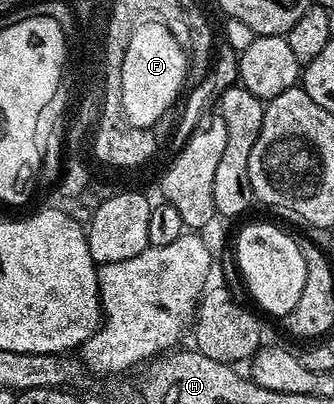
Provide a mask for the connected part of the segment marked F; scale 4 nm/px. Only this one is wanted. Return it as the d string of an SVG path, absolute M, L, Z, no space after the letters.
M148 24L148 28L139 28L136 36L130 38L125 48L125 56L121 60L121 88L123 109L131 125L155 129L157 127L155 124L171 110L172 103L176 99L177 101L181 99L185 91L184 79L188 76L188 56L184 52L187 52L185 45L180 44L178 38L170 34L170 30L156 28L156 24Z

